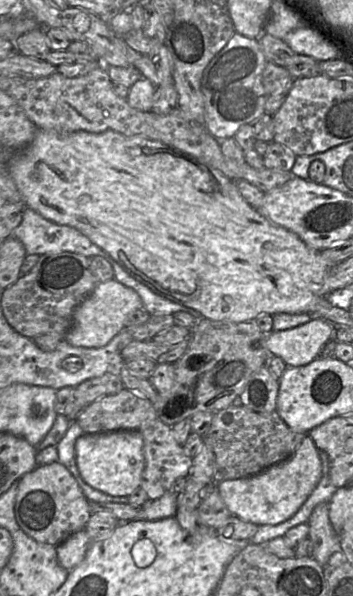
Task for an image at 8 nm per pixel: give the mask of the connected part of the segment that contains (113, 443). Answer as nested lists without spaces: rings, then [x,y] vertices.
[[[137,431],[83,435],[75,444],[76,464],[82,479],[92,488],[115,497],[128,497],[140,488],[145,467],[143,437]]]

